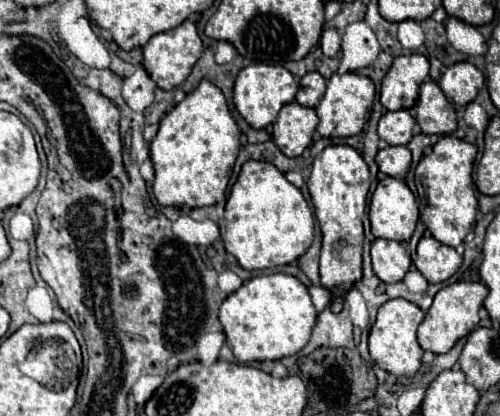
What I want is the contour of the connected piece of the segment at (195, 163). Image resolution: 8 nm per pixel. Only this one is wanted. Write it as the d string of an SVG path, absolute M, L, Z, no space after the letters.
M209 80L185 96L159 122L159 132L151 140L151 160L155 168L153 194L161 206L213 206L225 200L229 170L239 154L239 128L229 114L223 92Z

